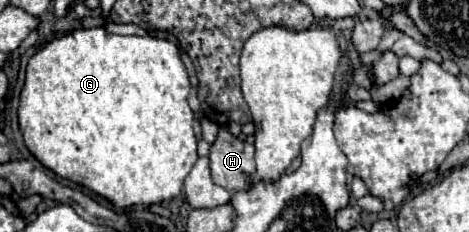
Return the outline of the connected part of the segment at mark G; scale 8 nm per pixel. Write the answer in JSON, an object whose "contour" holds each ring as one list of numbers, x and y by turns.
{"contour":[[103,27,95,29,75,29,73,33,67,33,59,39,53,39,47,43,43,49,39,49,27,65,27,77,25,85,21,89,21,105,19,105,19,127,25,139,27,149,53,173,57,173,63,179,71,179,87,189,93,189,101,197,109,199,115,207,131,207,131,205,151,205,151,203,161,203,165,199,173,199,181,193,183,181,193,169,197,161,197,139,193,133,193,113,187,103,189,97,189,77,187,69,181,61,179,47,167,39,159,37,139,37,139,35,115,35,109,33]]}

